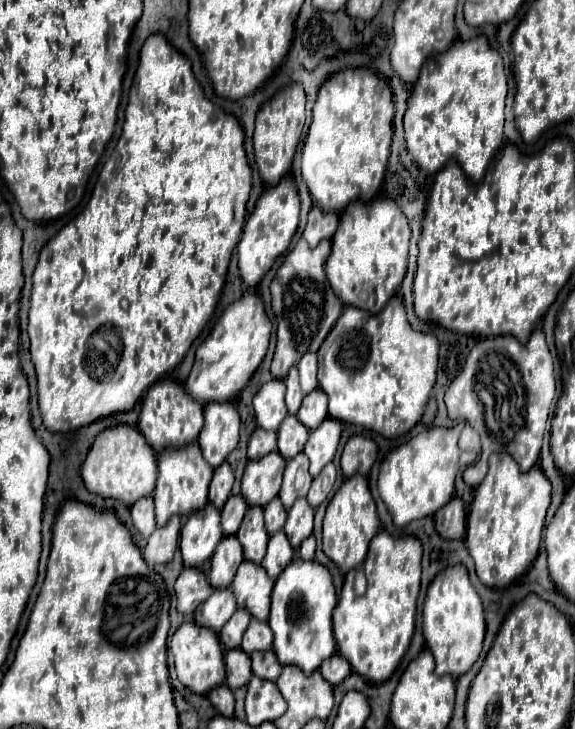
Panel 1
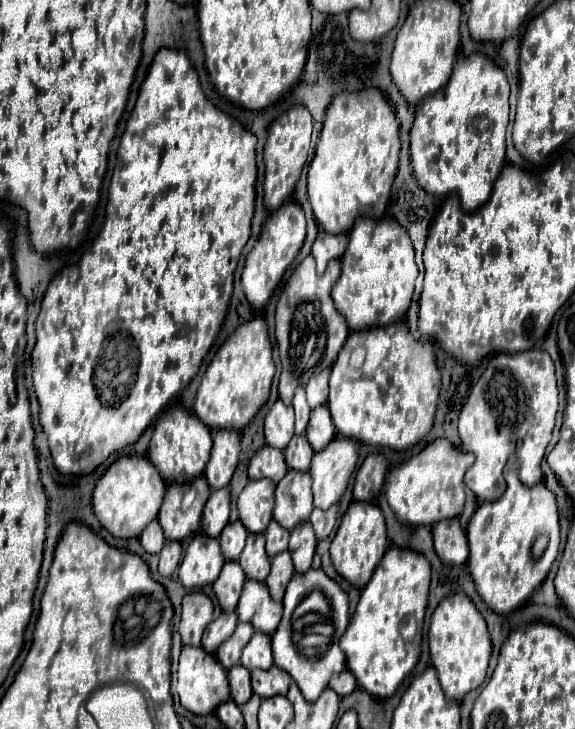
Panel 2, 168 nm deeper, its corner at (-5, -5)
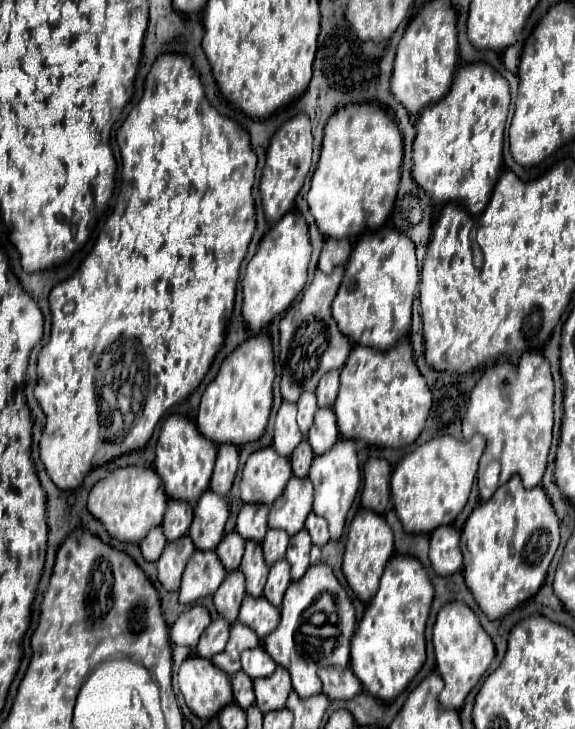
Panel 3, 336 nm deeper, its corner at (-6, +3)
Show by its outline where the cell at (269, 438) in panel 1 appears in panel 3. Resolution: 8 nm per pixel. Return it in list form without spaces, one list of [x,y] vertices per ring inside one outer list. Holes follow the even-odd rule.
[[[272,447],[254,451],[242,471],[242,503],[272,505],[286,489],[292,477],[290,459],[278,455]]]

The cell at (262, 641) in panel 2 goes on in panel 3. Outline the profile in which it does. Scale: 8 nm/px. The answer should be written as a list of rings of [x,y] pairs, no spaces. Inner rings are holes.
[[[256,647],[254,651],[242,653],[242,669],[250,679],[270,677],[276,669],[276,663],[270,659],[270,655],[264,653],[262,647]]]

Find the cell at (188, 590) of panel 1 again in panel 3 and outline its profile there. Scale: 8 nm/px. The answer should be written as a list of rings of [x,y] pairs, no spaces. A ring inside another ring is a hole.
[[[202,605],[190,607],[176,619],[174,627],[170,629],[170,639],[176,645],[186,645],[194,649],[208,625],[210,625],[210,613],[206,611],[206,607]]]

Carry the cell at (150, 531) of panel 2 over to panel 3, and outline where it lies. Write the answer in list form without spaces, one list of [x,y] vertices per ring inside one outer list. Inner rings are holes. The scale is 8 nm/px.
[[[156,527],[154,531],[150,531],[150,535],[140,543],[140,551],[142,551],[144,559],[152,561],[152,563],[158,561],[164,547],[166,547],[166,537],[162,533],[162,527]]]

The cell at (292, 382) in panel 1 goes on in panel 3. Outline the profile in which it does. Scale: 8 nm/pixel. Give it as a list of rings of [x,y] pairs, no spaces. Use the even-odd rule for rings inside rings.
[[[306,393],[302,395],[302,399],[298,401],[298,425],[302,435],[308,435],[308,429],[312,425],[312,417],[316,411],[316,395],[314,393]]]

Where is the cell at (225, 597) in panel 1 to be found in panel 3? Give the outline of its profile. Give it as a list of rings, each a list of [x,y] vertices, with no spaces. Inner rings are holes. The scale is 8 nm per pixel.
[[[220,617],[210,623],[210,627],[202,633],[202,639],[196,645],[196,655],[204,659],[212,659],[216,653],[222,653],[230,635],[230,625]]]

